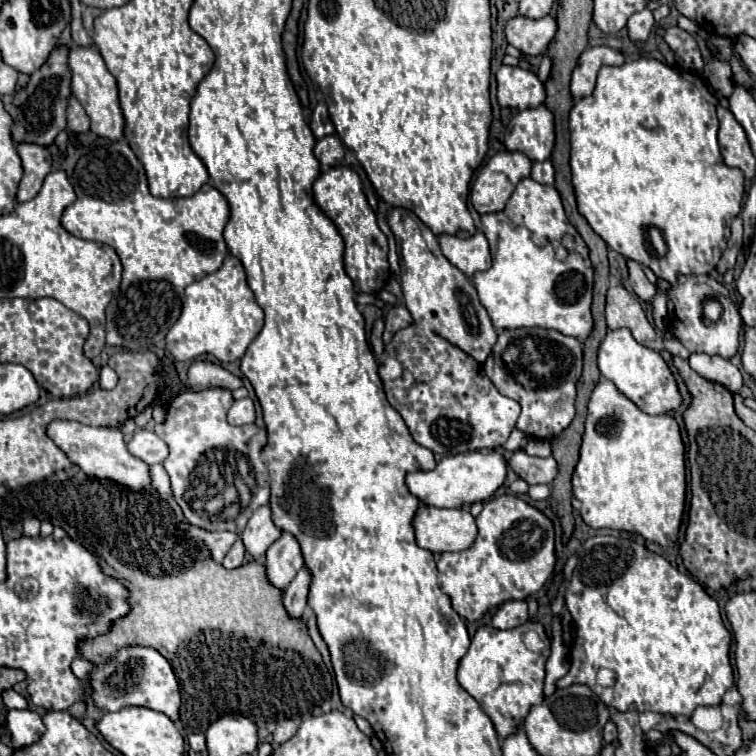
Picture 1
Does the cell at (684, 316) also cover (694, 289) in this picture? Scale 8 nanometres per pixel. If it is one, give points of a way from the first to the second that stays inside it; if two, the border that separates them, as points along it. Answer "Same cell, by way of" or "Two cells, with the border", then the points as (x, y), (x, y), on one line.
Same cell, by way of (681, 301)

